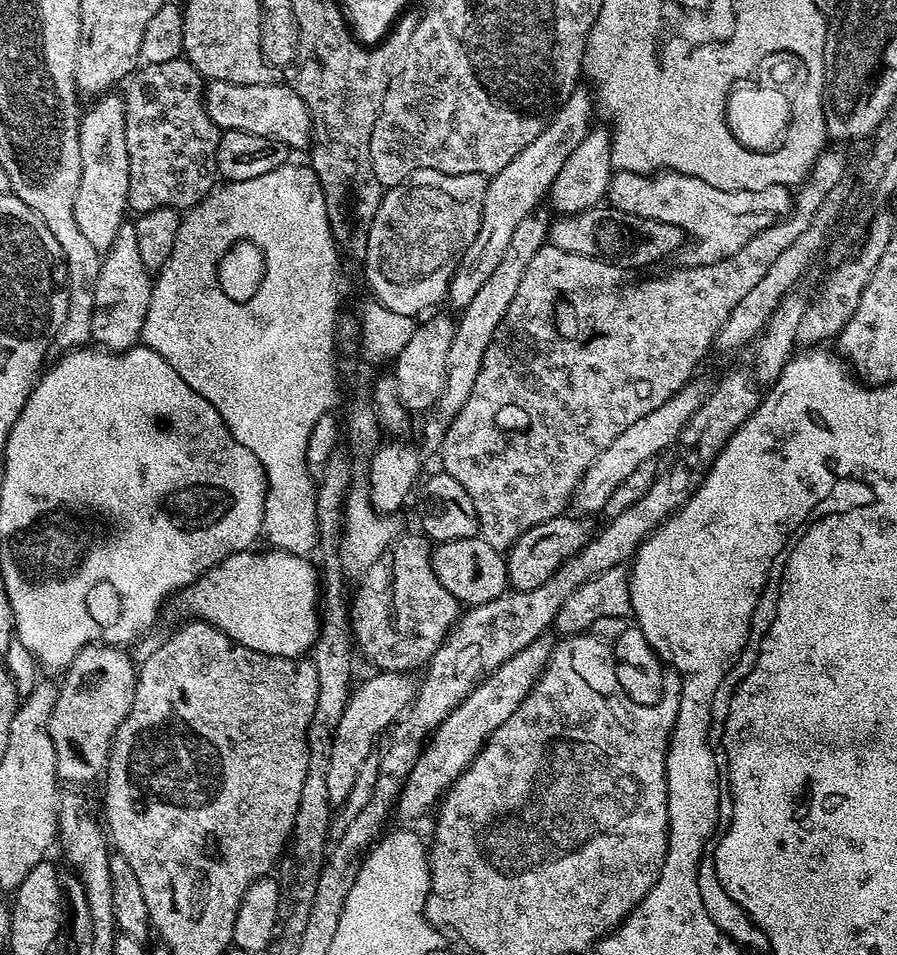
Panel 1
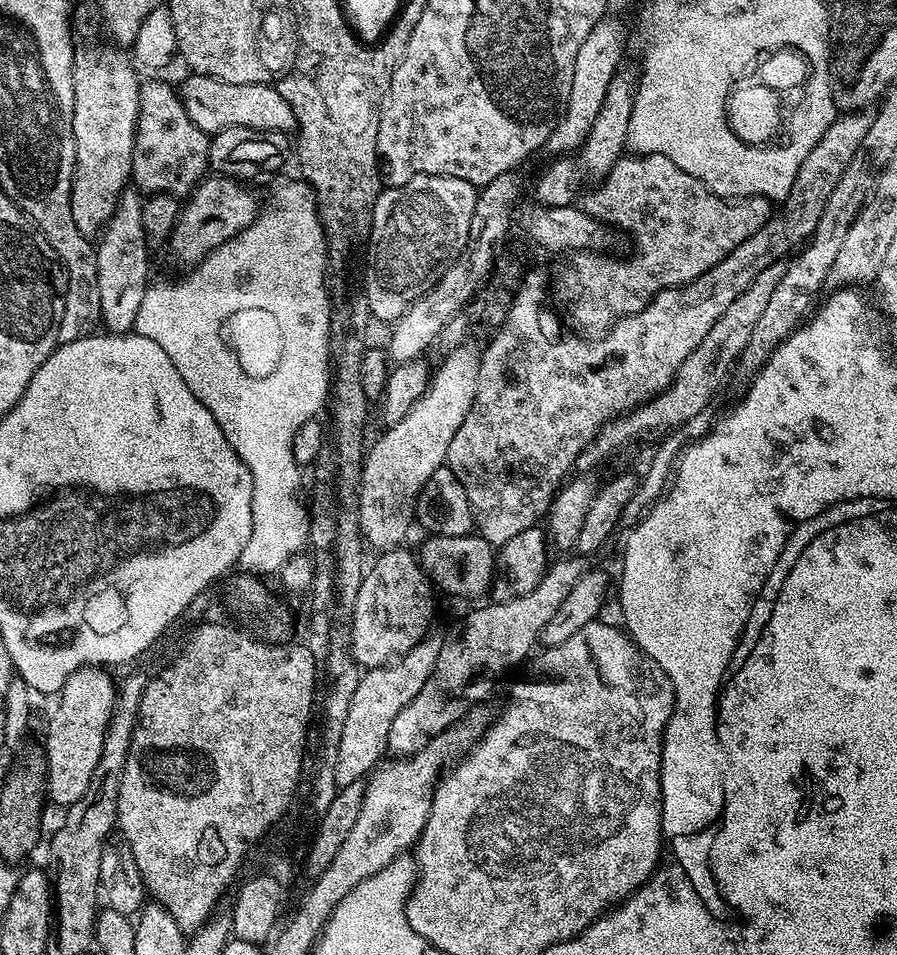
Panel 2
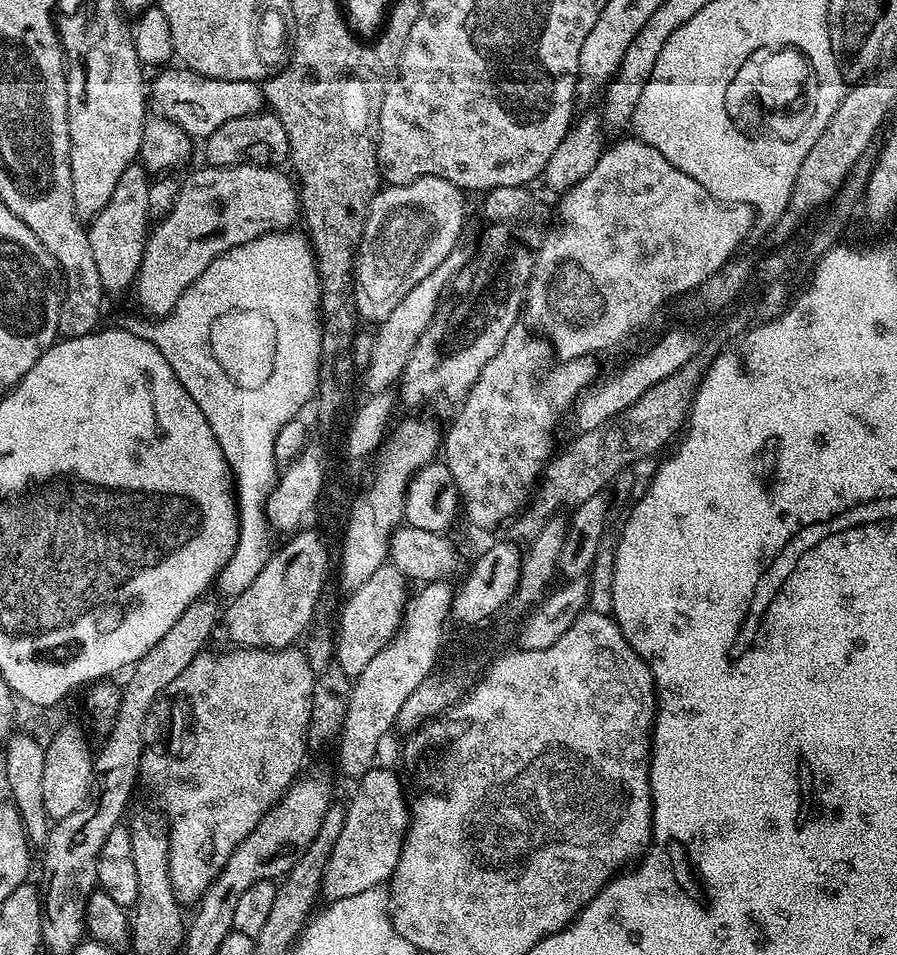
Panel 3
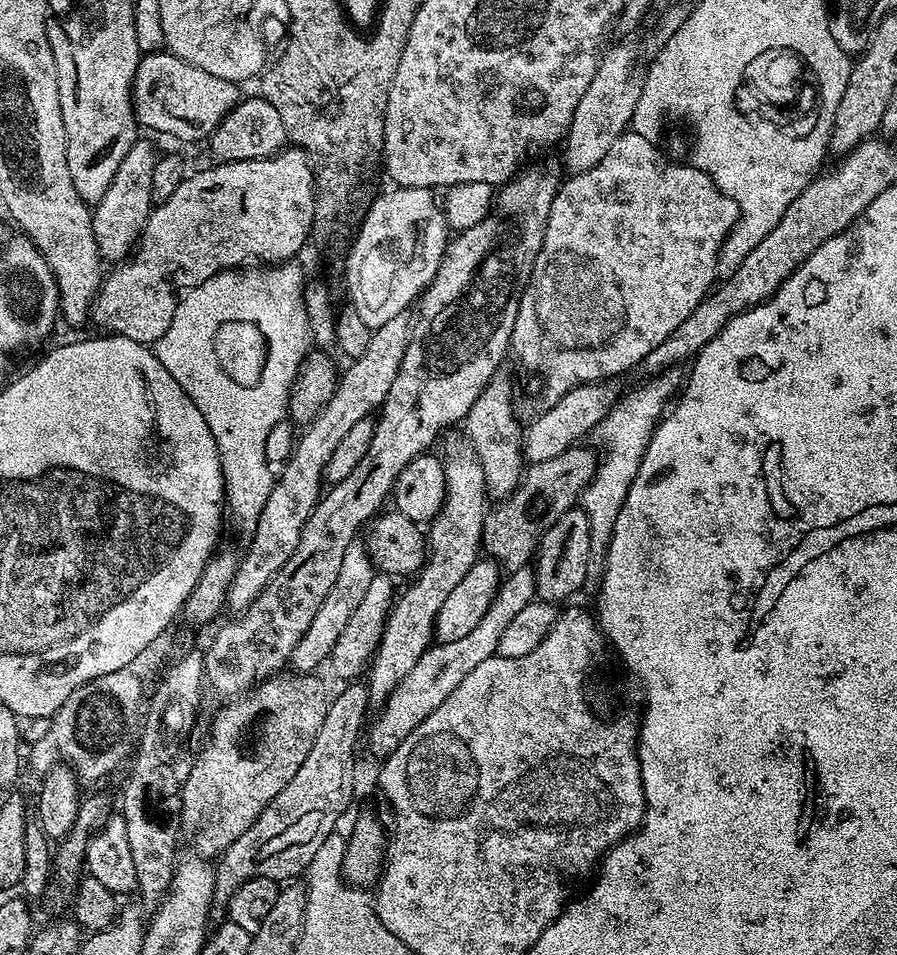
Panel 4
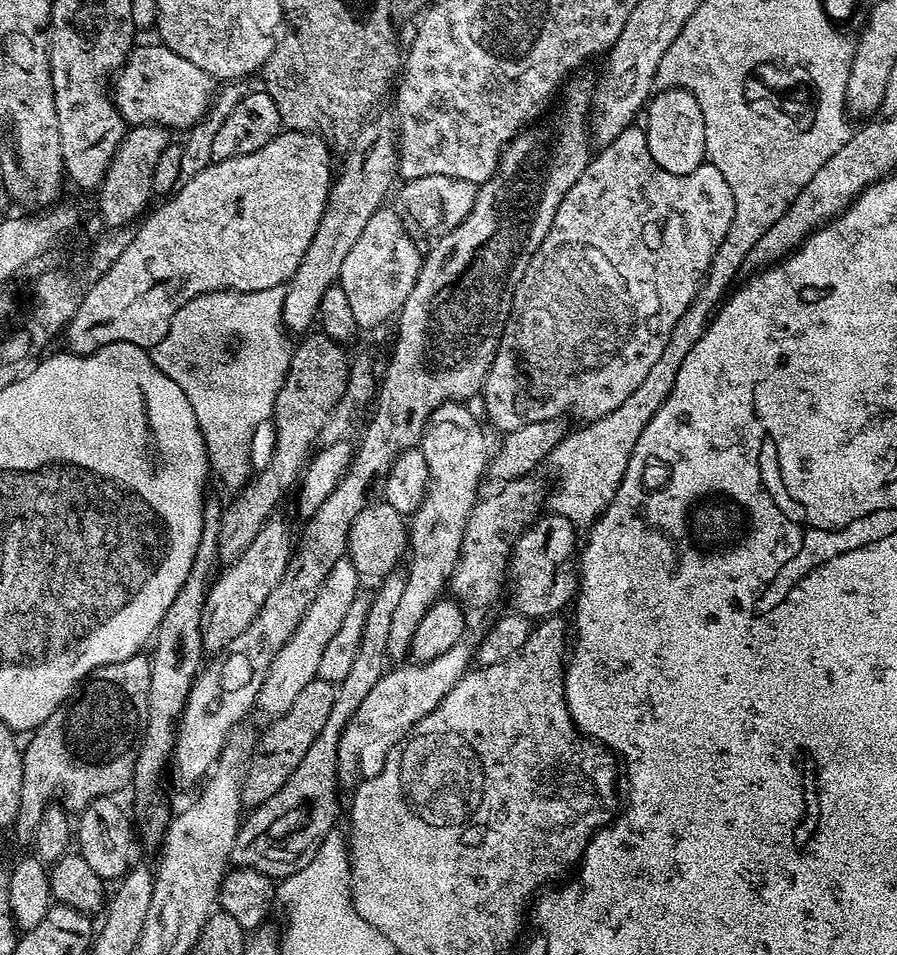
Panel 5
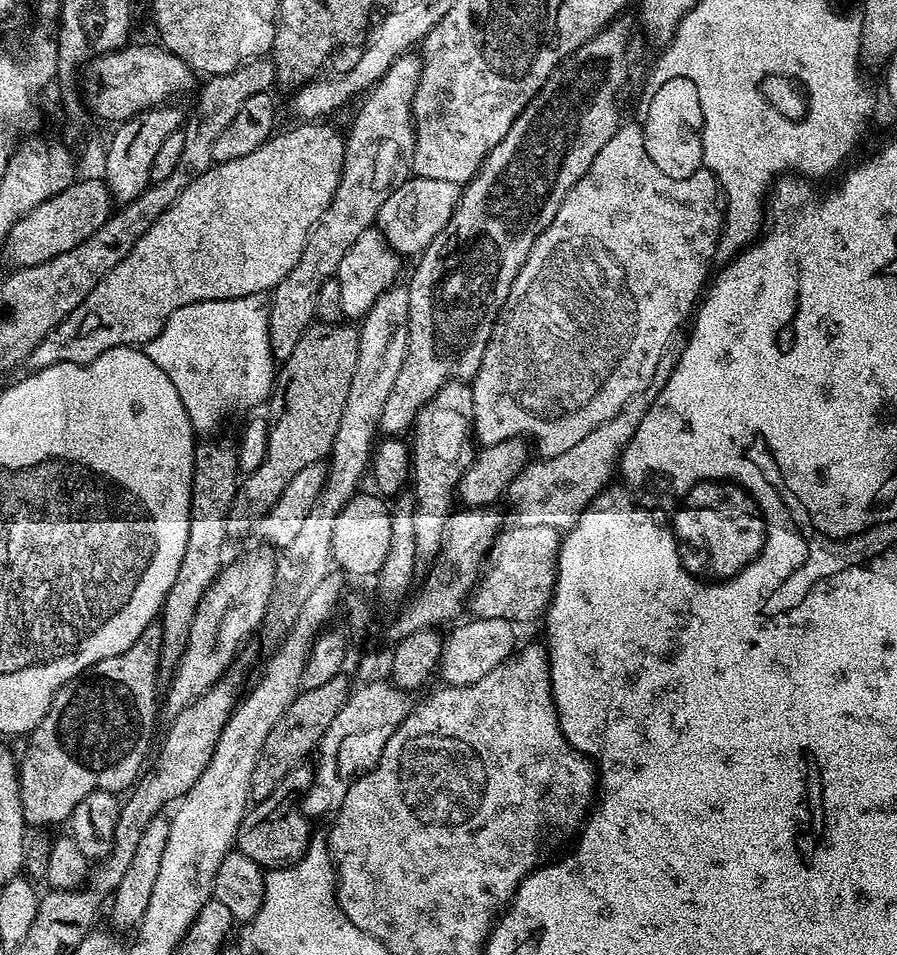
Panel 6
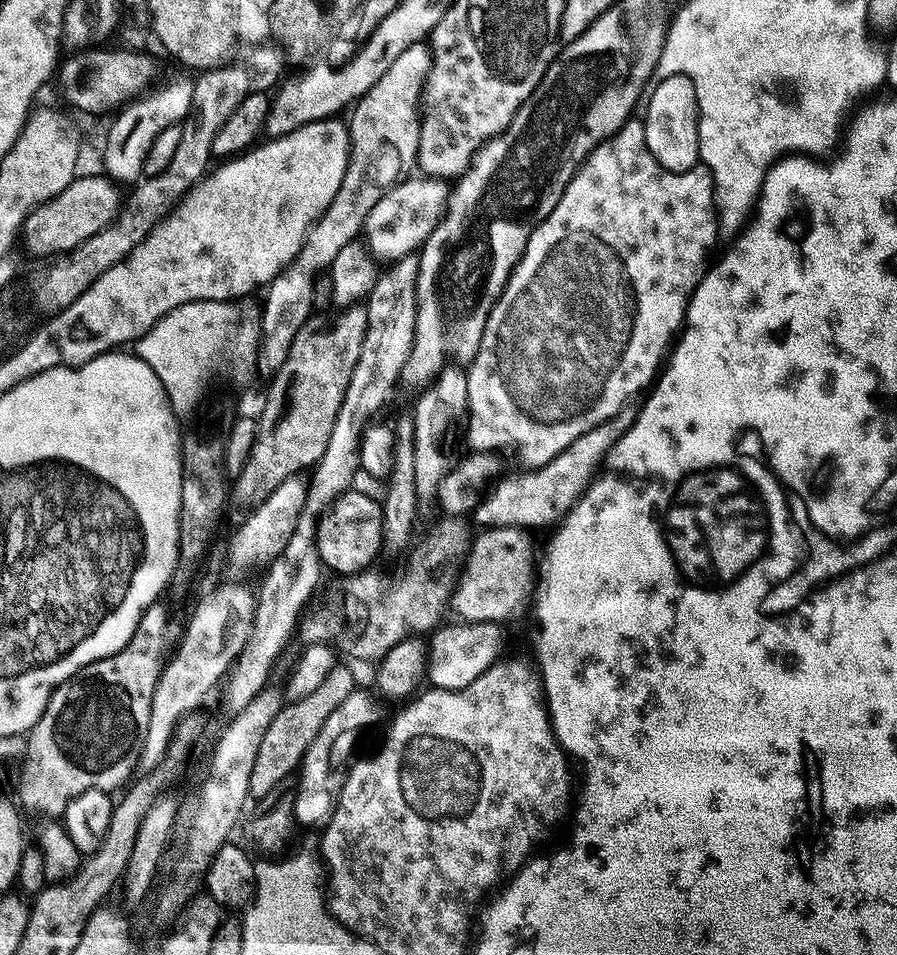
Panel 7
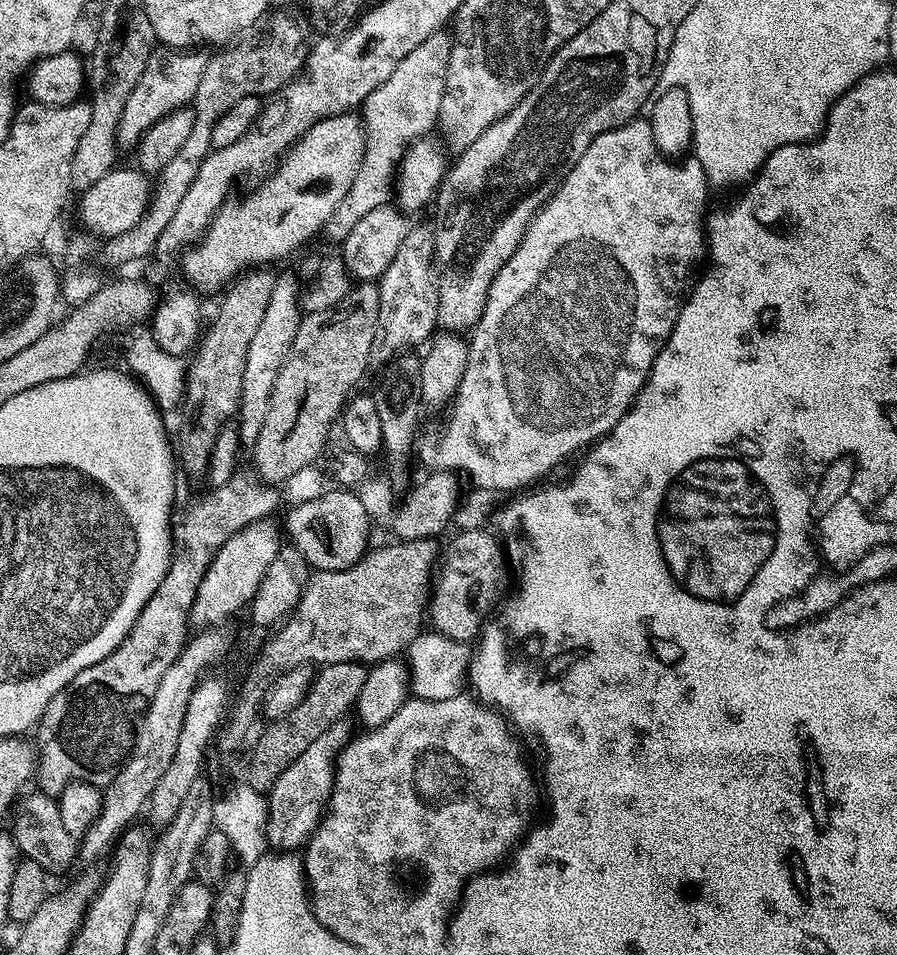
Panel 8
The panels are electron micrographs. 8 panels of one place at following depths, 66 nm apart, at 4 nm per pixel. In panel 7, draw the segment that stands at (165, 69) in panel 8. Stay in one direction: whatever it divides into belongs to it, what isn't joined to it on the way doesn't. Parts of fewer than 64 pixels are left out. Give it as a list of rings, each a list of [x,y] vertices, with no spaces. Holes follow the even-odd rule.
[[[191,75],[176,76],[165,84],[149,87],[147,91],[128,101],[115,113],[116,121],[108,128],[108,137],[104,140],[104,168],[111,179],[117,182],[132,180],[136,182],[144,176],[144,159],[150,152],[154,138],[166,130],[166,126],[179,124],[188,118],[192,110],[195,79]]]

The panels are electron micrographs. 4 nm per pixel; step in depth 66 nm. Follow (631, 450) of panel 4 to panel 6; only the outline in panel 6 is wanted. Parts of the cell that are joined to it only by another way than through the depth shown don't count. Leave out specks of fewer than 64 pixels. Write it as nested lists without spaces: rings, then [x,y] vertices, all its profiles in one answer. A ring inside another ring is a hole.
[[[685,331],[671,335],[666,350],[655,366],[654,378],[648,383],[646,390],[630,398],[614,418],[596,427],[562,454],[530,462],[514,477],[508,484],[506,496],[509,496],[516,510],[515,521],[518,524],[554,526],[562,532],[573,528],[575,518],[611,483],[621,453],[637,433],[638,426],[641,425],[642,418],[646,416],[654,398],[669,380],[687,341],[688,335]]]

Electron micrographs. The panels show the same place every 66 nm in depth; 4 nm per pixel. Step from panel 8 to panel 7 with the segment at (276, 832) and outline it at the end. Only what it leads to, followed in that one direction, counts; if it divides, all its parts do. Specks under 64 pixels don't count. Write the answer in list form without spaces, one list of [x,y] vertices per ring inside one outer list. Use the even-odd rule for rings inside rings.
[[[363,690],[352,692],[350,698],[345,698],[342,706],[338,706],[338,710],[333,710],[330,718],[326,718],[322,729],[318,732],[318,737],[314,738],[314,742],[307,748],[296,772],[298,782],[292,801],[293,817],[299,825],[302,823],[306,826],[317,825],[319,827],[331,816],[332,809],[336,807],[337,799],[344,785],[346,775],[344,767],[353,759],[352,751],[355,750],[360,735],[375,720],[376,708],[372,705],[371,698]]]

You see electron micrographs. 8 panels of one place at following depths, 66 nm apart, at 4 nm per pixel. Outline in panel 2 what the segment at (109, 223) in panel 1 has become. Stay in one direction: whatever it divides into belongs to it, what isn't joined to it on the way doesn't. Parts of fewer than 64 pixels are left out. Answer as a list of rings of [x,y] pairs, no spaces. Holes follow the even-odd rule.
[[[77,7],[74,12],[75,35],[79,37],[79,39],[81,36],[84,41],[82,41],[81,44],[79,41],[79,43],[75,45],[76,53],[74,54],[74,62],[72,63],[72,77],[74,78],[74,150],[76,151],[76,173],[72,176],[70,214],[74,214],[74,226],[78,226],[80,233],[86,237],[92,238],[103,229],[105,224],[107,224],[109,218],[114,214],[114,210],[120,204],[121,194],[125,192],[130,184],[130,177],[132,174],[132,155],[134,154],[134,138],[136,137],[136,119],[138,118],[138,110],[140,109],[140,85],[142,80],[141,77],[136,77],[137,69],[134,67],[133,61],[130,59],[127,51],[121,50],[116,46],[111,46],[106,42],[105,44],[99,44],[99,42],[95,40],[96,28],[98,32],[98,16],[91,7],[88,8]]]

